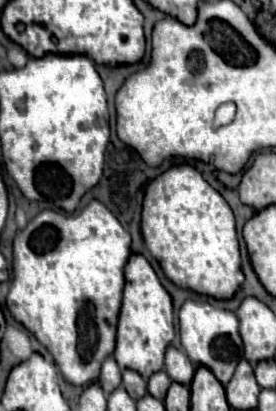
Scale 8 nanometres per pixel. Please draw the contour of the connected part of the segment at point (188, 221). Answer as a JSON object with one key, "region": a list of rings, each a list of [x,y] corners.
{"region":[[[174,166],[148,184],[142,208],[142,236],[164,274],[180,288],[228,300],[244,282],[234,214],[194,166]]]}

